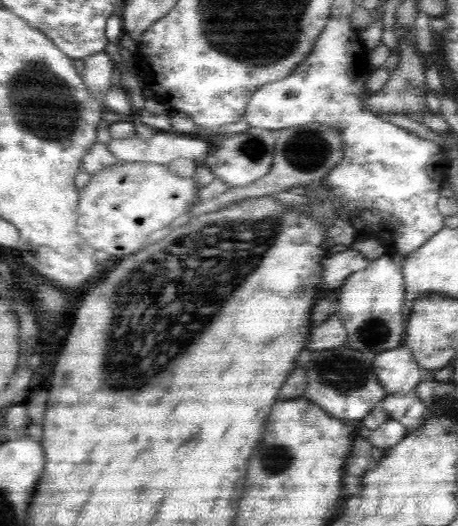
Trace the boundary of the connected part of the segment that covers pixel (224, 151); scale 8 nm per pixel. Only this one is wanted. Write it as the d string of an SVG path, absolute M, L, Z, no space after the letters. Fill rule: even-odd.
M250 127L246 132L232 134L231 139L225 139L219 147L213 147L207 154L203 163L211 173L227 184L229 188L246 186L260 177L263 177L270 169L274 158L275 141L278 138L278 132L271 129L260 127Z

